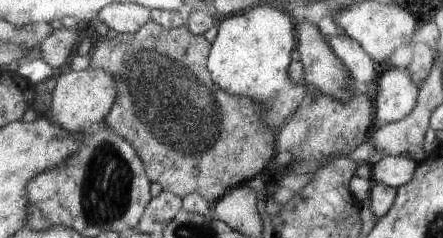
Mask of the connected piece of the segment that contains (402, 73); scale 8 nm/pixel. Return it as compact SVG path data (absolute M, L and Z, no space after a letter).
M390 66L384 70L377 80L377 96L375 98L375 118L381 122L393 123L405 118L413 112L417 106L417 95L419 88L415 86L407 66L404 68L395 68Z

